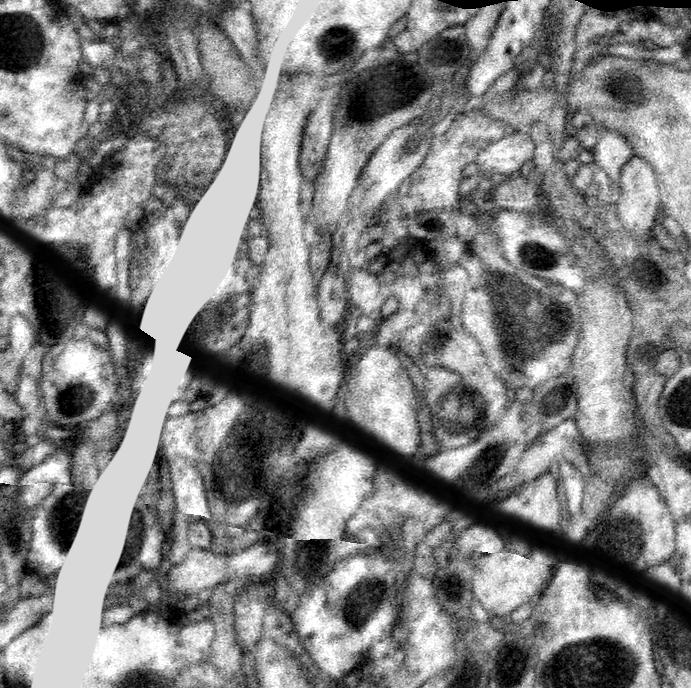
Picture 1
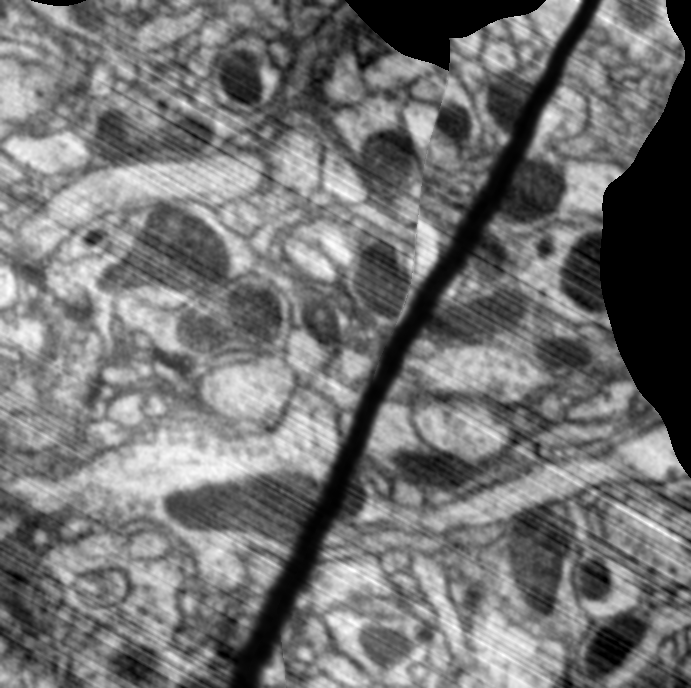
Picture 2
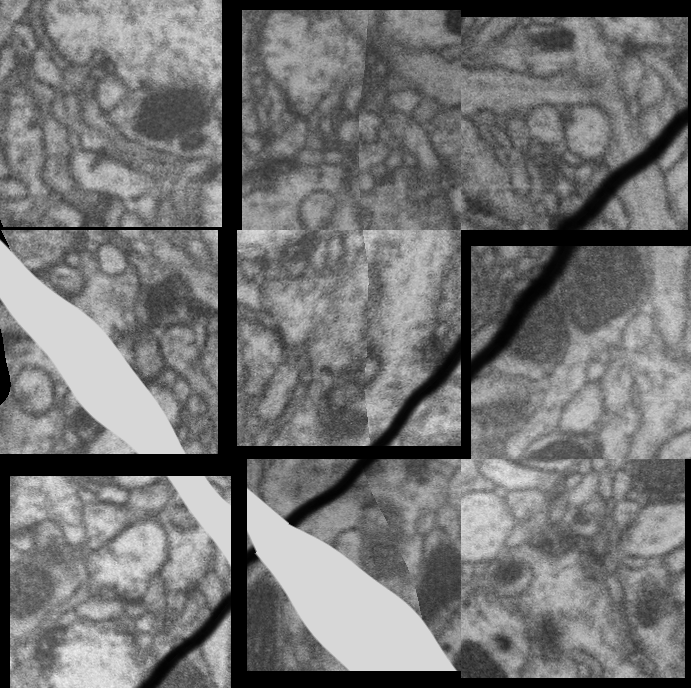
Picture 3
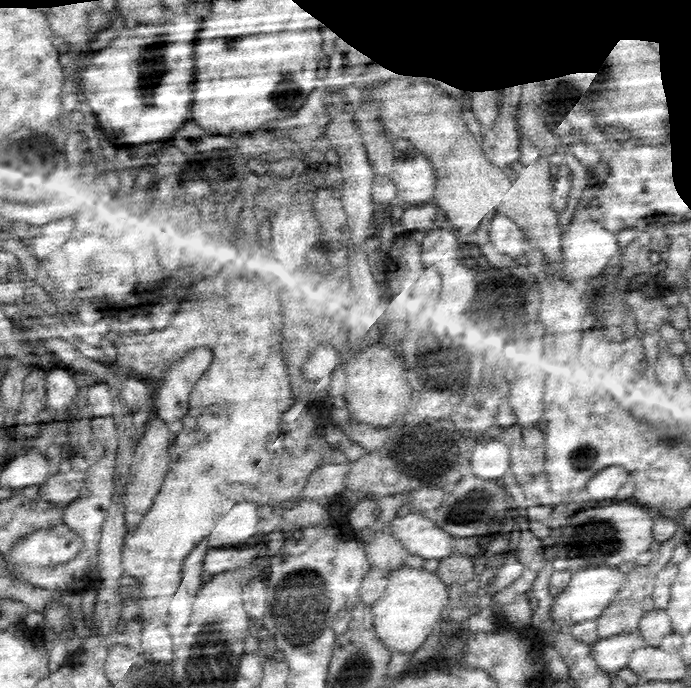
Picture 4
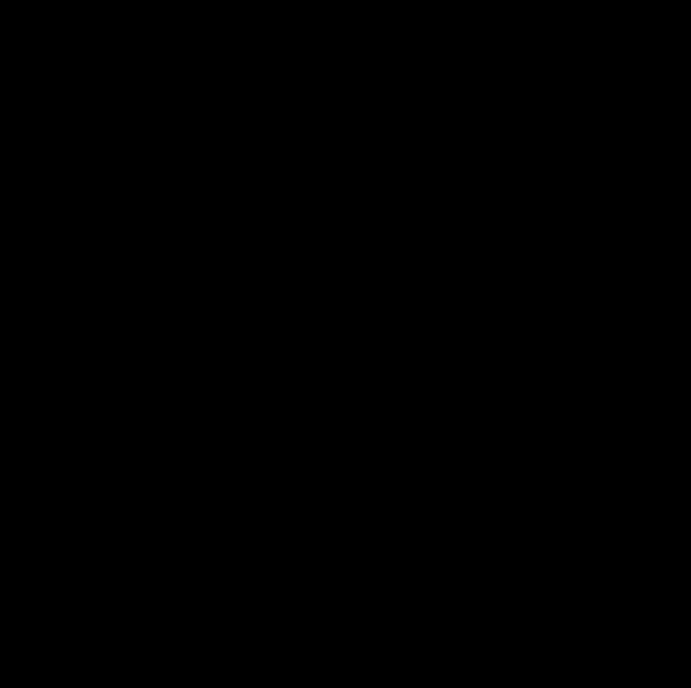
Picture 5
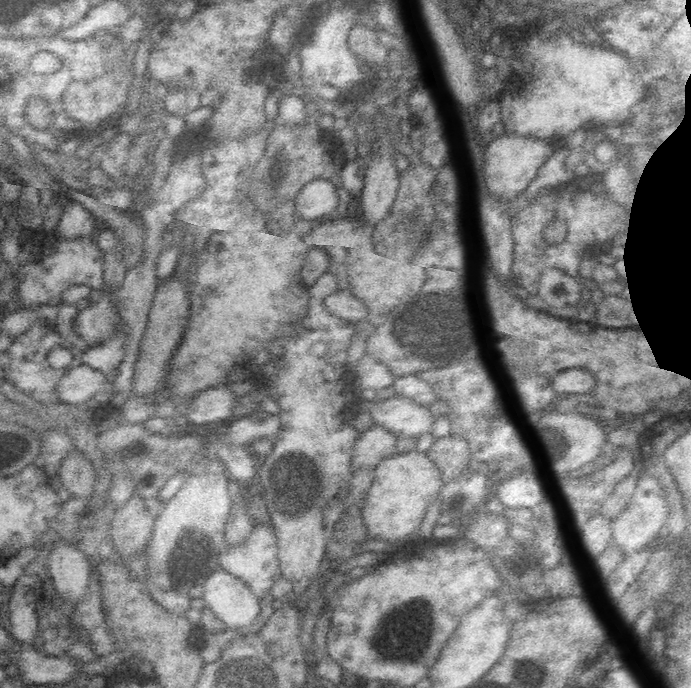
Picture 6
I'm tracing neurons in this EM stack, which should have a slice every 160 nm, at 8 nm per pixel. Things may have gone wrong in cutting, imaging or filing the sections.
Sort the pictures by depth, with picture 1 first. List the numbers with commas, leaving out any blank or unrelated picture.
1, 2, 3, 4, 6

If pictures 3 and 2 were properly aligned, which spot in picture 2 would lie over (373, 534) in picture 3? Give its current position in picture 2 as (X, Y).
(422, 403)

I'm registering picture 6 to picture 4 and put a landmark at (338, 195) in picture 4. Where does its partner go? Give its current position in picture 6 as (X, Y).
(364, 35)

